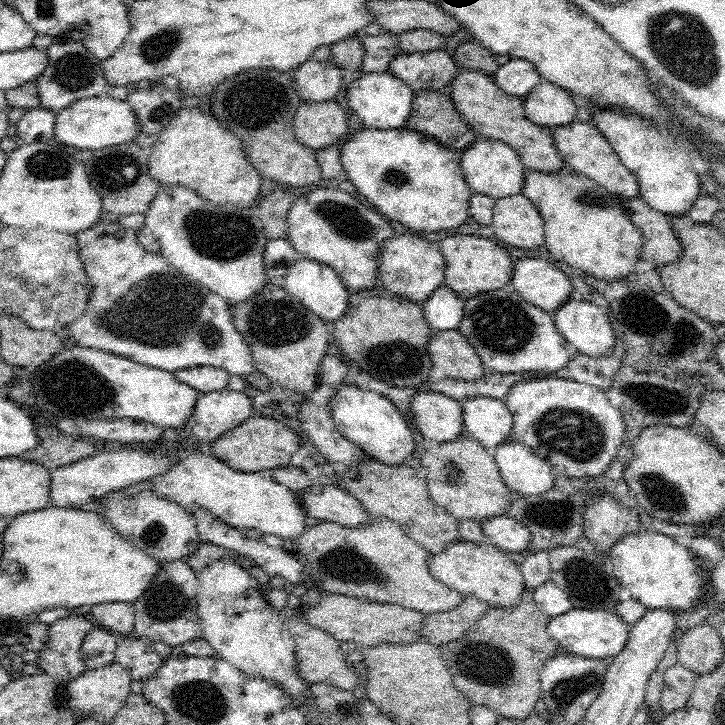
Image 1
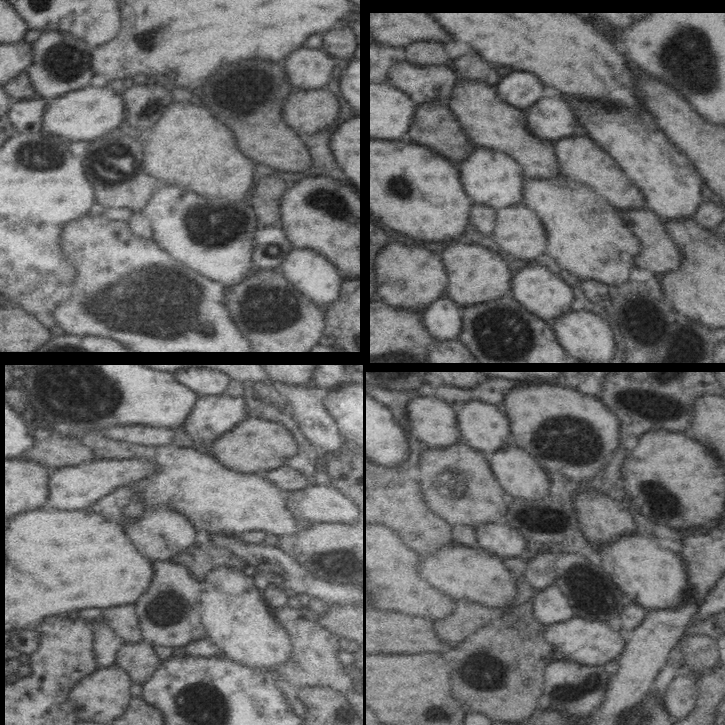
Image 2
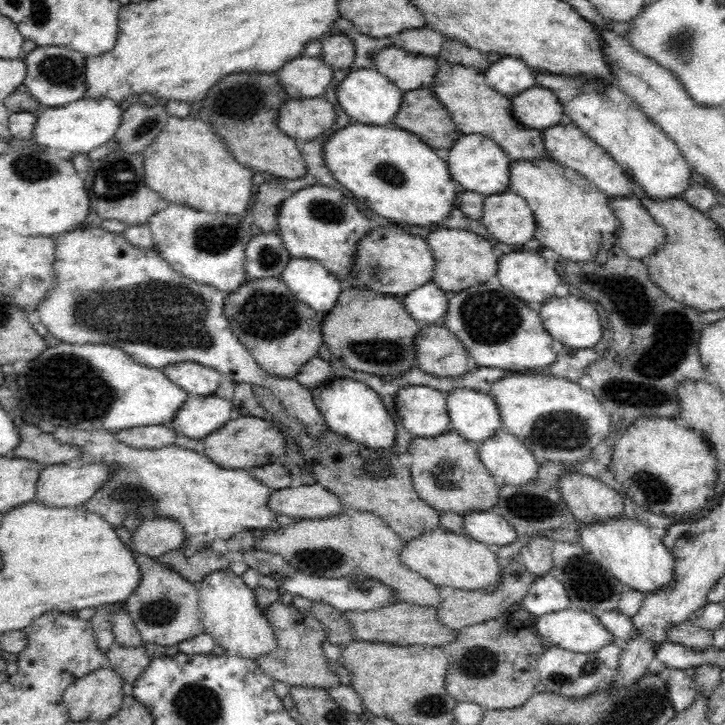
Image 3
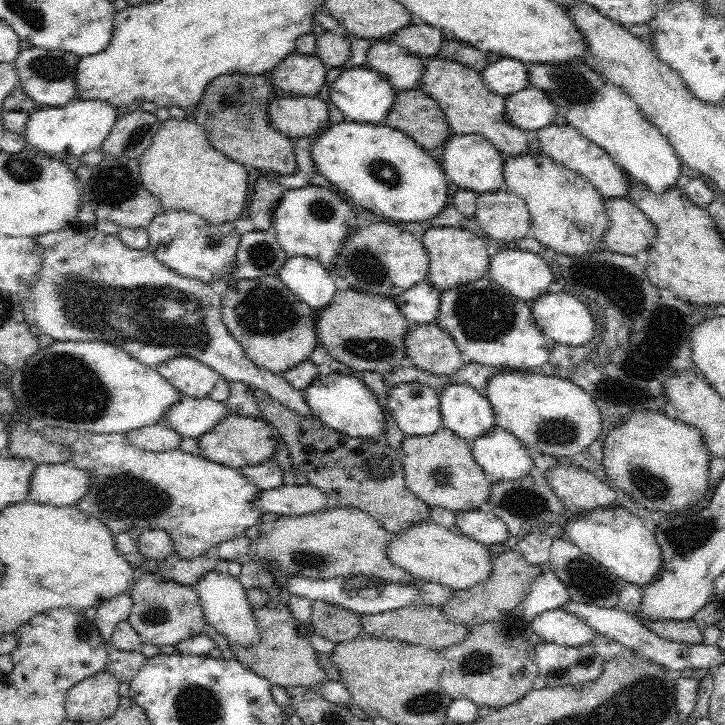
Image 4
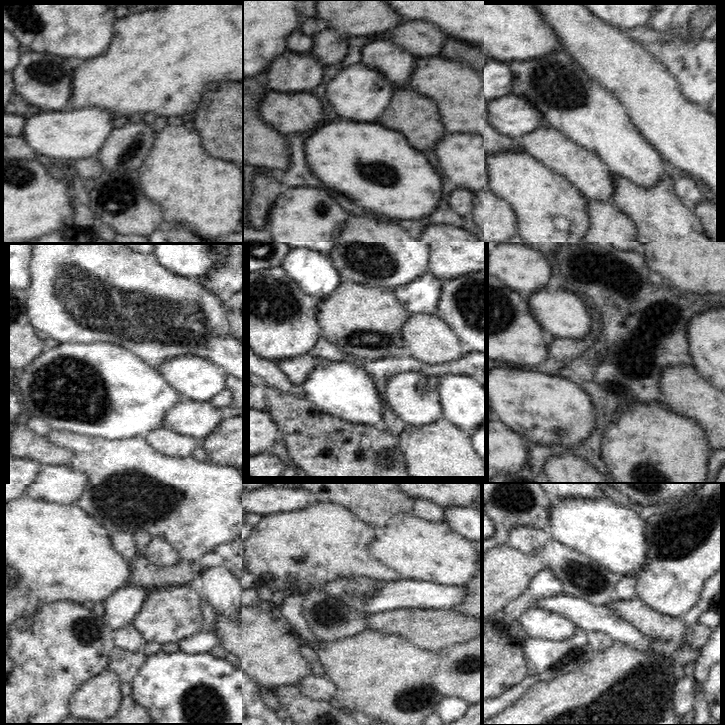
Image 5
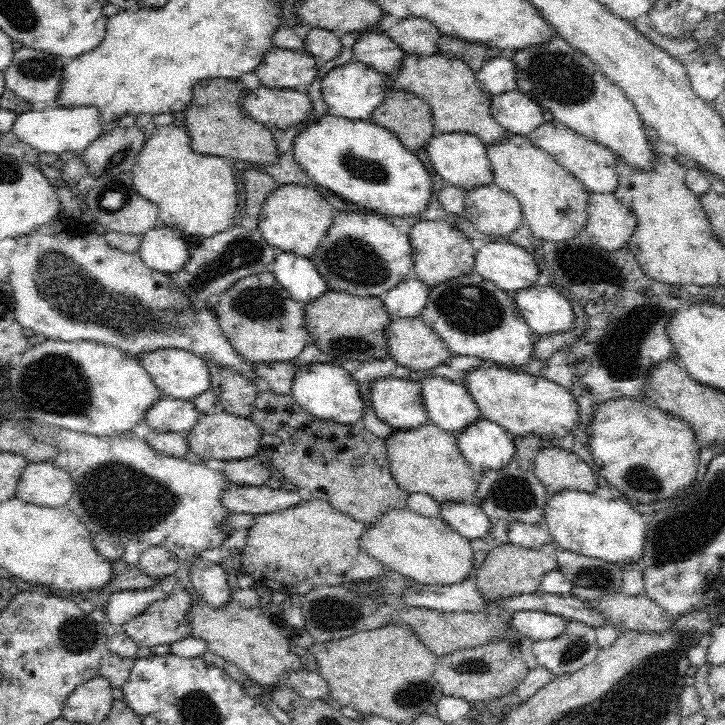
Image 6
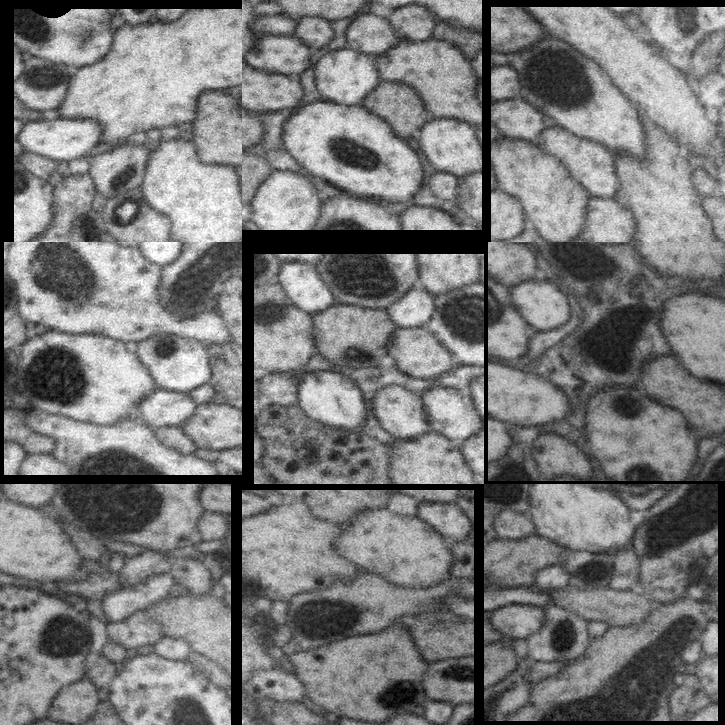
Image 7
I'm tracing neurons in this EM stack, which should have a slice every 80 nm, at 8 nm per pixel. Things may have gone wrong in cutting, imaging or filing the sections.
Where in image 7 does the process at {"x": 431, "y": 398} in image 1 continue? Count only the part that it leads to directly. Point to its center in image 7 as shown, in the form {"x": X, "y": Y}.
{"x": 403, "y": 415}

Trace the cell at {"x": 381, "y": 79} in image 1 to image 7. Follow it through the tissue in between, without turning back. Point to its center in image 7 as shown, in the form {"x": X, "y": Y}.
{"x": 344, "y": 77}

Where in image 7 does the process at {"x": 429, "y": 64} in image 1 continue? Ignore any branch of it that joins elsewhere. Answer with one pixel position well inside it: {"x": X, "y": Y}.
{"x": 370, "y": 33}

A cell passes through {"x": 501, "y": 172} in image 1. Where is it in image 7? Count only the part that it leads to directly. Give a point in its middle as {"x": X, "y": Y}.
{"x": 452, "y": 145}

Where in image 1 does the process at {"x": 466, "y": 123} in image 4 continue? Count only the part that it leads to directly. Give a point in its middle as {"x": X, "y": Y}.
{"x": 495, "y": 115}

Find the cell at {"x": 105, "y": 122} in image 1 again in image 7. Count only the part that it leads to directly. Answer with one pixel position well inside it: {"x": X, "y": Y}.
{"x": 56, "y": 140}

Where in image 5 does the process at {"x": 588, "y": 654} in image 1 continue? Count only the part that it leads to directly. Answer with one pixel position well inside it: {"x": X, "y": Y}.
{"x": 540, "y": 625}

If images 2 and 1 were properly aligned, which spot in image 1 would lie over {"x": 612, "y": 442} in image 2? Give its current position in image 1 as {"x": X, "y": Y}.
{"x": 609, "y": 433}

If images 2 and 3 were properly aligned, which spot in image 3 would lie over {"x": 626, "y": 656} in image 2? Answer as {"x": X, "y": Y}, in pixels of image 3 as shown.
{"x": 623, "y": 647}

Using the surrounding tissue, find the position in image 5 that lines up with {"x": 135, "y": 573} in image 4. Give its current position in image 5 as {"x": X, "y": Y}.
{"x": 140, "y": 570}

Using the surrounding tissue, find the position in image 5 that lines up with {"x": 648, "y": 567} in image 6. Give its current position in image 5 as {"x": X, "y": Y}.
{"x": 643, "y": 566}

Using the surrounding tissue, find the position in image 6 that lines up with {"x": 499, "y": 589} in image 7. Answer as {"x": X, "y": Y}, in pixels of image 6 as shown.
{"x": 507, "y": 593}

